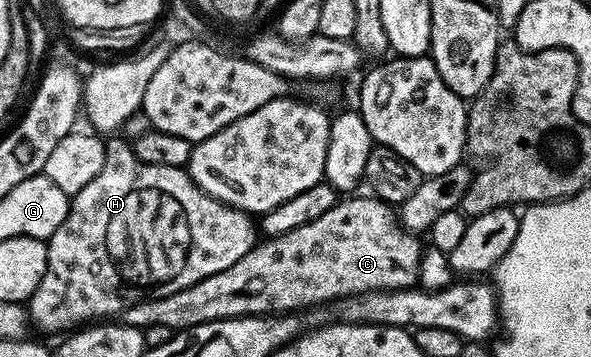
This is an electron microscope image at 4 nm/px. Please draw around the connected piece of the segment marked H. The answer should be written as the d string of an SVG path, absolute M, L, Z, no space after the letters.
M114 136L105 146L105 166L99 171L99 175L95 175L95 179L91 179L91 183L87 183L87 187L83 187L83 191L79 191L72 198L67 219L63 219L57 232L48 238L47 271L27 302L29 320L45 333L57 333L60 329L69 331L94 319L116 318L121 310L140 301L159 299L163 295L175 295L175 291L183 291L219 271L227 271L231 263L239 263L239 259L243 259L243 255L247 255L247 251L251 251L258 240L259 234L253 230L253 221L254 218L250 214L244 213L241 209L232 209L230 205L224 205L222 201L216 201L214 197L204 193L184 168L143 162L136 156L132 144L124 136Z

